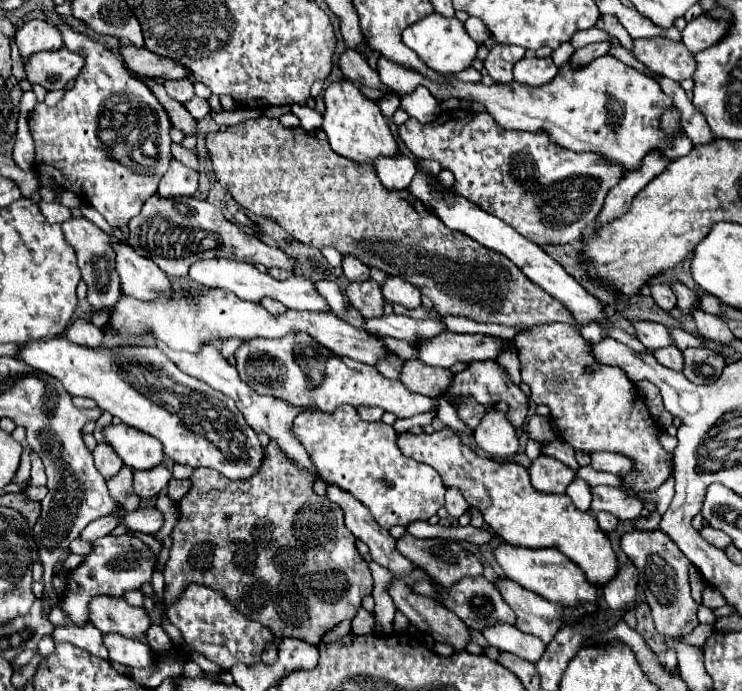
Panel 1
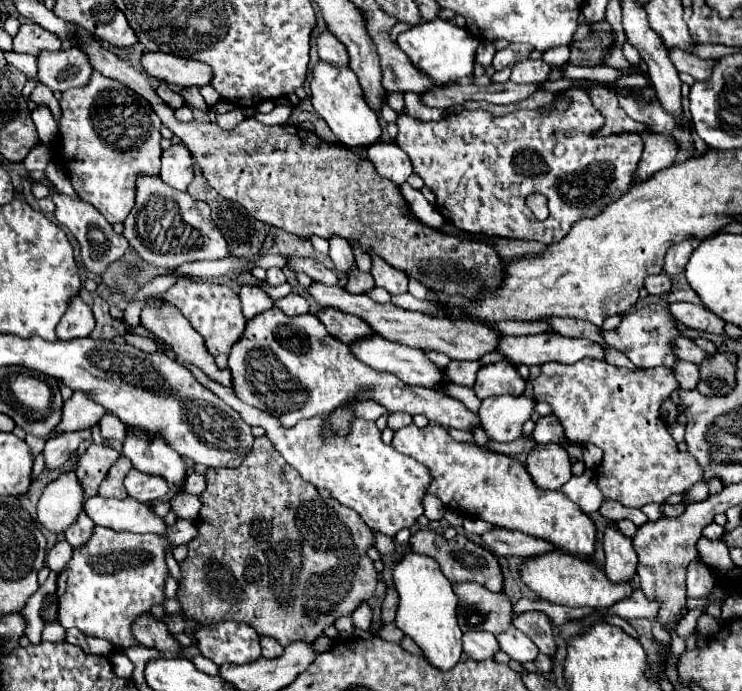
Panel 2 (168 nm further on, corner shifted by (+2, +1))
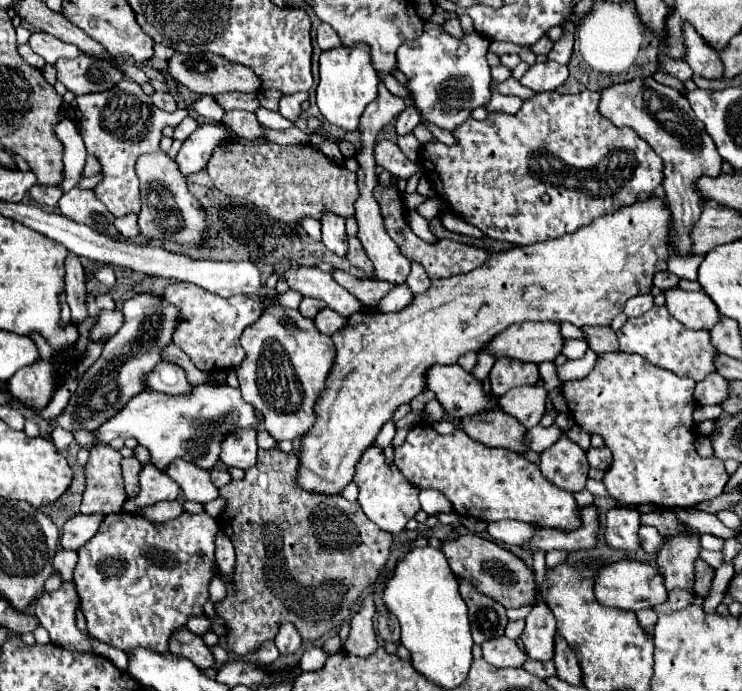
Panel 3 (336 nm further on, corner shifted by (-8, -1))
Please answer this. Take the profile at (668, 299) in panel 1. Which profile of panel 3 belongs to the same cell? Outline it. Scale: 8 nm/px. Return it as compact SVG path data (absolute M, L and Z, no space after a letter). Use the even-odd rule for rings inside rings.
M659 271L659 273L655 273L655 277L653 277L653 285L659 287L661 291L665 291L665 289L669 289L669 287L677 287L677 285L679 285L679 277L673 275L673 273L669 273L669 271Z

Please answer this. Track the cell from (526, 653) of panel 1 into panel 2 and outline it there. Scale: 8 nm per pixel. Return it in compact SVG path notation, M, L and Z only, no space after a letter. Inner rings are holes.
M509 627L505 633L499 633L497 641L499 641L501 651L505 651L511 659L515 659L519 663L535 661L535 657L539 655L537 645L515 627Z

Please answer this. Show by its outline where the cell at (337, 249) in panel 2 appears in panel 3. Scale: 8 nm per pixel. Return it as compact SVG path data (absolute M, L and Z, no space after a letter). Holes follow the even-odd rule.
M323 211L321 215L321 241L323 245L339 257L347 255L347 233L343 217L335 215L333 211Z

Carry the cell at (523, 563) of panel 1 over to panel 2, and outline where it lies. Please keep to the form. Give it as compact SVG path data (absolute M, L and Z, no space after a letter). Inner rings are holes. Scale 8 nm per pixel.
M553 549L549 553L541 553L531 559L523 559L519 565L519 577L521 581L537 593L541 599L557 603L557 605L569 605L569 607L609 607L615 601L625 599L633 587L629 583L609 583L603 569L599 569L593 561L579 559L575 555L563 553L559 549Z

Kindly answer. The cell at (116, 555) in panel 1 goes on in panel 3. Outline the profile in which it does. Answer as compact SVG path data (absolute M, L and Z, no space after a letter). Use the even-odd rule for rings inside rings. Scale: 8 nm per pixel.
M115 513L115 515L107 515L99 527L99 531L95 533L95 537L91 537L83 547L79 547L79 563L75 567L75 587L77 587L77 593L79 593L79 601L81 601L81 611L87 619L87 631L101 639L103 643L107 645L113 645L117 649L131 649L131 647L137 647L137 645L143 645L151 651L157 651L157 653L165 653L167 647L169 647L169 639L171 635L179 629L179 627L185 627L187 621L191 617L201 617L205 615L203 613L203 605L205 601L209 599L209 583L211 579L215 577L217 569L215 569L215 535L217 535L217 523L211 515L207 513L199 513L199 515L191 515L191 513L181 513L179 517L175 519L169 519L167 523L153 523L145 517L139 517L139 515L131 515L131 513Z

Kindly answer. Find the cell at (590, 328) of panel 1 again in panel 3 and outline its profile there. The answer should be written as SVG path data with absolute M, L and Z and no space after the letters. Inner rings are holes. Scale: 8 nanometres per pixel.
M651 307L641 317L628 318L627 323L617 331L617 339L621 343L621 351L625 353L637 353L645 357L655 367L663 367L673 371L681 377L691 377L695 381L703 381L707 375L715 373L715 347L711 343L709 331L705 329L687 329L685 325L679 325L675 317L667 311L667 307Z

